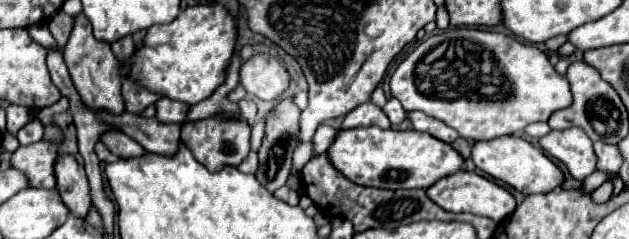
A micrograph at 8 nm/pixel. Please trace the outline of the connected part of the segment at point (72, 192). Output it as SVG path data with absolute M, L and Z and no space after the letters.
M59 155L55 163L55 175L57 175L57 191L67 209L71 211L71 215L85 219L89 209L93 207L85 169L75 161L73 155Z

